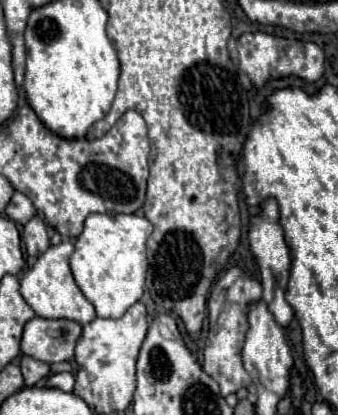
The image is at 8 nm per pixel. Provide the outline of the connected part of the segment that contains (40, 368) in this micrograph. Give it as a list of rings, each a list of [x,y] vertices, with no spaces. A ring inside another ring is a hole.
[[[21,355],[21,373],[25,377],[25,385],[33,387],[49,375],[49,365],[43,361],[37,361],[29,355]]]

